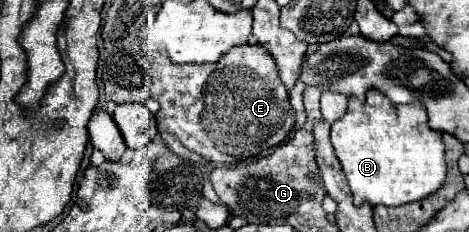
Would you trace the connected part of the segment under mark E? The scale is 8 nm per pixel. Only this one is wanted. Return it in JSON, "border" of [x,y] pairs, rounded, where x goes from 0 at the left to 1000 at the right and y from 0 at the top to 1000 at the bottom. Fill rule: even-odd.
{"border":[[[559,194],[499,203],[465,254],[465,272],[367,272],[350,228],[324,246],[311,315],[320,323],[320,409],[341,444],[337,478],[337,556],[341,573],[375,582],[388,625],[405,651],[418,651],[435,685],[461,711],[495,711],[529,677],[554,668],[563,642],[601,616],[627,530],[627,478],[618,461],[618,418],[606,384],[606,358],[593,332],[588,272]]]}

